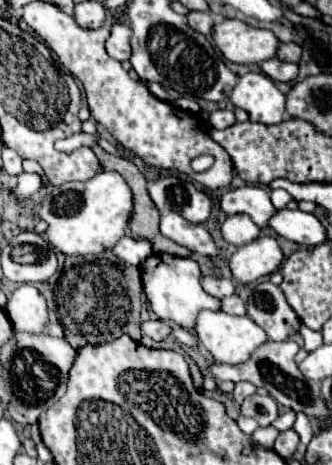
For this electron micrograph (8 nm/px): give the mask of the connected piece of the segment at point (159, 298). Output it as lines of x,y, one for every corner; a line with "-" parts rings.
151,255
141,263
141,279
147,301
153,313
161,321
177,323
187,331
193,331
195,317
201,309
219,309
219,299
205,293
201,287
201,269
191,257
175,257
175,263
165,263
161,255

